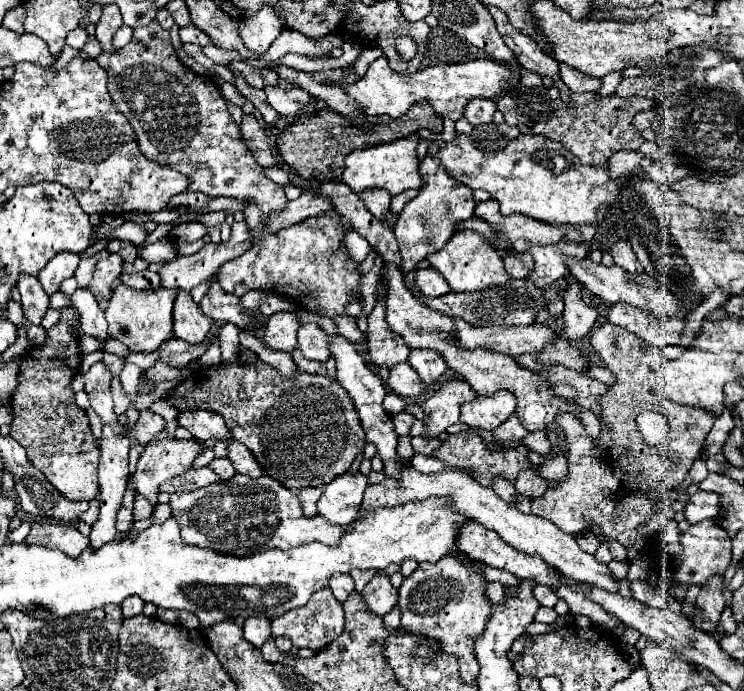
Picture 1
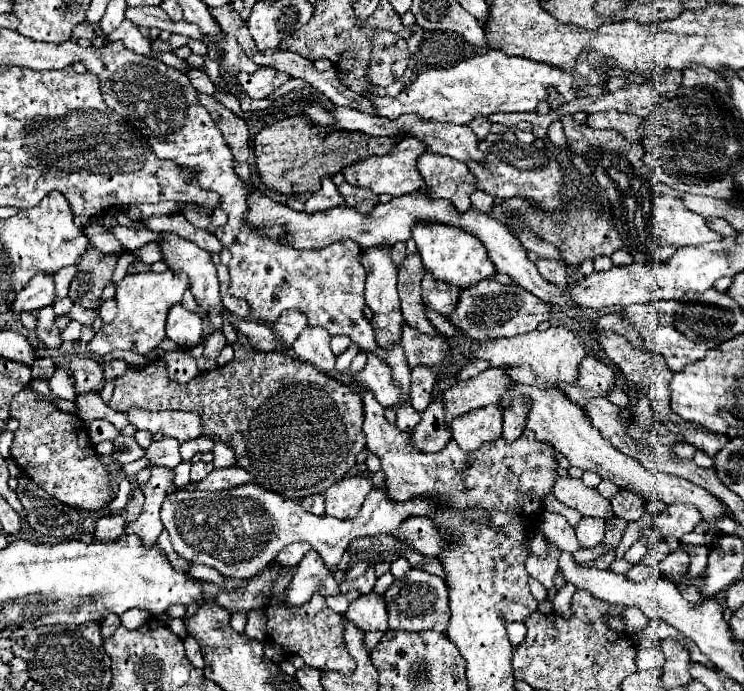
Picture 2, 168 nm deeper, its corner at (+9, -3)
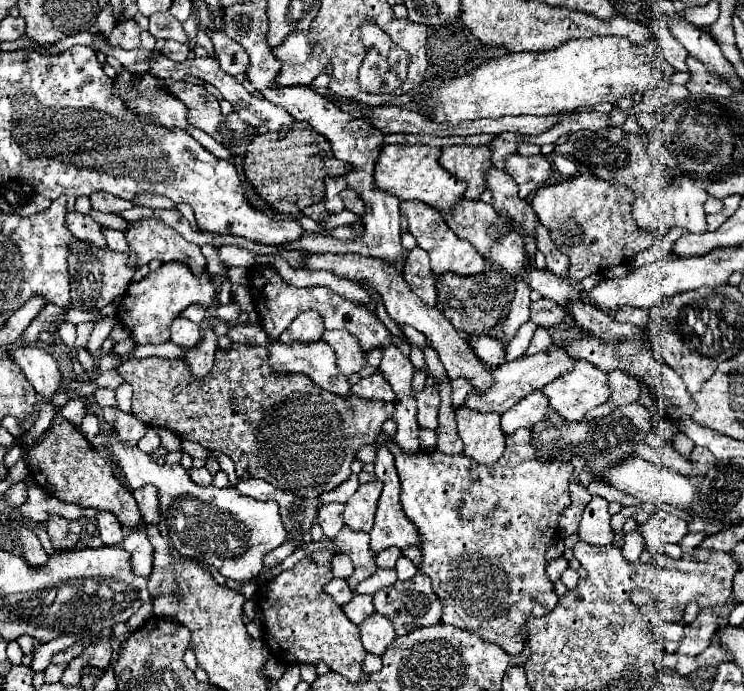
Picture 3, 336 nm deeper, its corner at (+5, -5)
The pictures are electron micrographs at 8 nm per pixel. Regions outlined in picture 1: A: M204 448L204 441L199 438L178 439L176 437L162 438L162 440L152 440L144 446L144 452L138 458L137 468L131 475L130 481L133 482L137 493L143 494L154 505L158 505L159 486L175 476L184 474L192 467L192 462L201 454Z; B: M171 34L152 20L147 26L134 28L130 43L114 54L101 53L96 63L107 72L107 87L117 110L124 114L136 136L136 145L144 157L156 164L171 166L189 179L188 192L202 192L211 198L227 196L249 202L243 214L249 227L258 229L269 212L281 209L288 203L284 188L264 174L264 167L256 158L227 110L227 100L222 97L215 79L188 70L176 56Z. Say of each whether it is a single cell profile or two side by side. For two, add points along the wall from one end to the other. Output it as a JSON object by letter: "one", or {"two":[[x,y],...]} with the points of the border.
{"A":"one","B":"one"}

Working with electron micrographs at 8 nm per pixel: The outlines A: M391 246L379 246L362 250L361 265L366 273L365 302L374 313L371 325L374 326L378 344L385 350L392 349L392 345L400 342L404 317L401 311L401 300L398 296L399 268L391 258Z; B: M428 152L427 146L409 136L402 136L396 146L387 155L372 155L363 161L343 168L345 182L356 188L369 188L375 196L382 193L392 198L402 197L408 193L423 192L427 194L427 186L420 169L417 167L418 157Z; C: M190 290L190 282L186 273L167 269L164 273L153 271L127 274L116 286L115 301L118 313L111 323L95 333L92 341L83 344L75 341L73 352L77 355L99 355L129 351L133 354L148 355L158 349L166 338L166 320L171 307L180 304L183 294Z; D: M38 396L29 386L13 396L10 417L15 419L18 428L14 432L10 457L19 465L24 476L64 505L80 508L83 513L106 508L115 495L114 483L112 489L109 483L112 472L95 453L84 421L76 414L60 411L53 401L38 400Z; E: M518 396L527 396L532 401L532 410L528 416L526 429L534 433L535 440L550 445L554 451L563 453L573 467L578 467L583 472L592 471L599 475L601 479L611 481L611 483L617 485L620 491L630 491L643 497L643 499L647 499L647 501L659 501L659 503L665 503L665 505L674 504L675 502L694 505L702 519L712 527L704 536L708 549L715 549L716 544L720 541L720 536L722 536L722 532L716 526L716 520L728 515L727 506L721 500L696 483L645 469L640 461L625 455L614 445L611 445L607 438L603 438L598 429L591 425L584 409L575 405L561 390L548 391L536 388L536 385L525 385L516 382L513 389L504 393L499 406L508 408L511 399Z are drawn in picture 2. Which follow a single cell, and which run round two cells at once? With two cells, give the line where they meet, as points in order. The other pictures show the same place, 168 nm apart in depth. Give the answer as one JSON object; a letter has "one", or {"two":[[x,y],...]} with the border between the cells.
{"A":"one","B":"one","C":"one","D":"one","E":"one"}

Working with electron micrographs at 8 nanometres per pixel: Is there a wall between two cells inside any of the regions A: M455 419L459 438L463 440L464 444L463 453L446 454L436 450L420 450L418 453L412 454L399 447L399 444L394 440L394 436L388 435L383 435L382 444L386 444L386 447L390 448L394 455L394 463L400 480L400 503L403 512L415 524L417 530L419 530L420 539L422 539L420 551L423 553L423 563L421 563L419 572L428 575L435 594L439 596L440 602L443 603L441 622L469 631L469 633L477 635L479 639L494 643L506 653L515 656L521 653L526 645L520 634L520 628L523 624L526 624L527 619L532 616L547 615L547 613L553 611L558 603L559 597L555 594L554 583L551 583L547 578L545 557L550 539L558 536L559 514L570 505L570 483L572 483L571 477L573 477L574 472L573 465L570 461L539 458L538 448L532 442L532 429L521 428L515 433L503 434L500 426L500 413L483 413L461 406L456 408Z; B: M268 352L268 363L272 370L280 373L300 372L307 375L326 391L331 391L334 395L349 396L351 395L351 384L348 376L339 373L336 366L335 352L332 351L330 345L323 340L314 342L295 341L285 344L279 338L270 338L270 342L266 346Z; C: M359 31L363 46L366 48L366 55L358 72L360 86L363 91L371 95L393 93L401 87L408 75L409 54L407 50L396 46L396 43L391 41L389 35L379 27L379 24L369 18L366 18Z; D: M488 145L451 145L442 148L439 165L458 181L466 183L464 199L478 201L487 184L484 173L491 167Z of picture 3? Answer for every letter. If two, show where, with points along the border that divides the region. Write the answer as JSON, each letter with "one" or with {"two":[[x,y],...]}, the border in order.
{"A":{"two":[[506,435],[504,448],[495,462],[490,464],[479,463],[462,453]]},"B":"one","C":"one","D":"one"}

